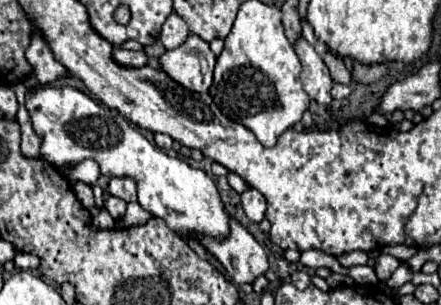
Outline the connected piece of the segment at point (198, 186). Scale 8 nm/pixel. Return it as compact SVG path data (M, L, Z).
M38 86L26 96L26 110L30 112L36 134L44 140L40 154L50 164L60 168L92 158L100 164L104 176L134 178L138 184L138 204L152 216L162 218L178 236L186 240L196 240L200 234L214 240L226 240L230 236L230 216L224 210L214 180L204 170L162 152L118 112L70 86Z

